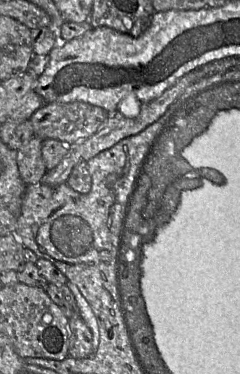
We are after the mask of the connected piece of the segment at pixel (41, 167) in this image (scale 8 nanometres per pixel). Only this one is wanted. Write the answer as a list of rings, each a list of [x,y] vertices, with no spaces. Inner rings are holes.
[[[34,136],[17,151],[17,163],[22,181],[26,185],[40,183],[47,171],[41,155],[43,139]]]

